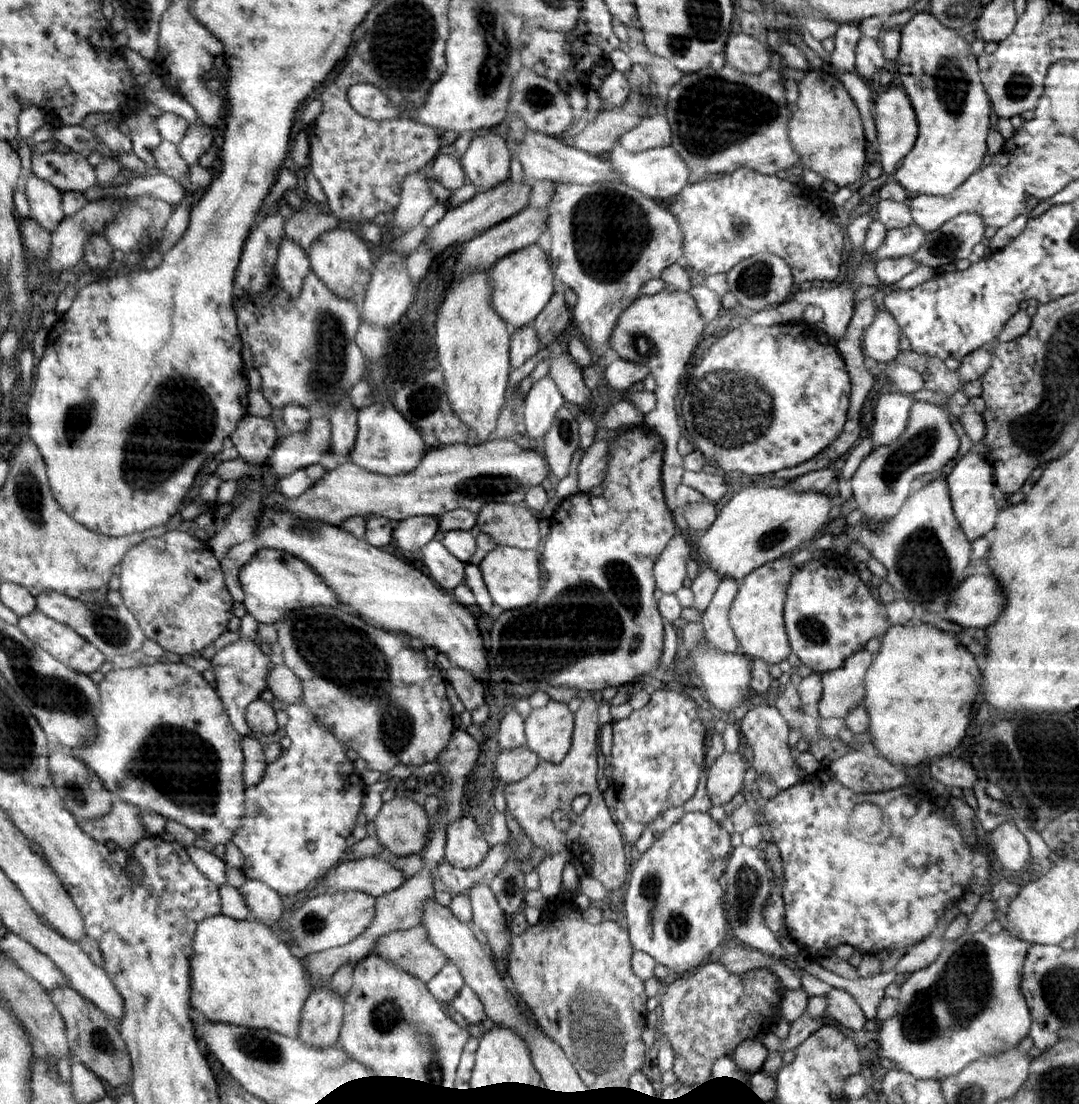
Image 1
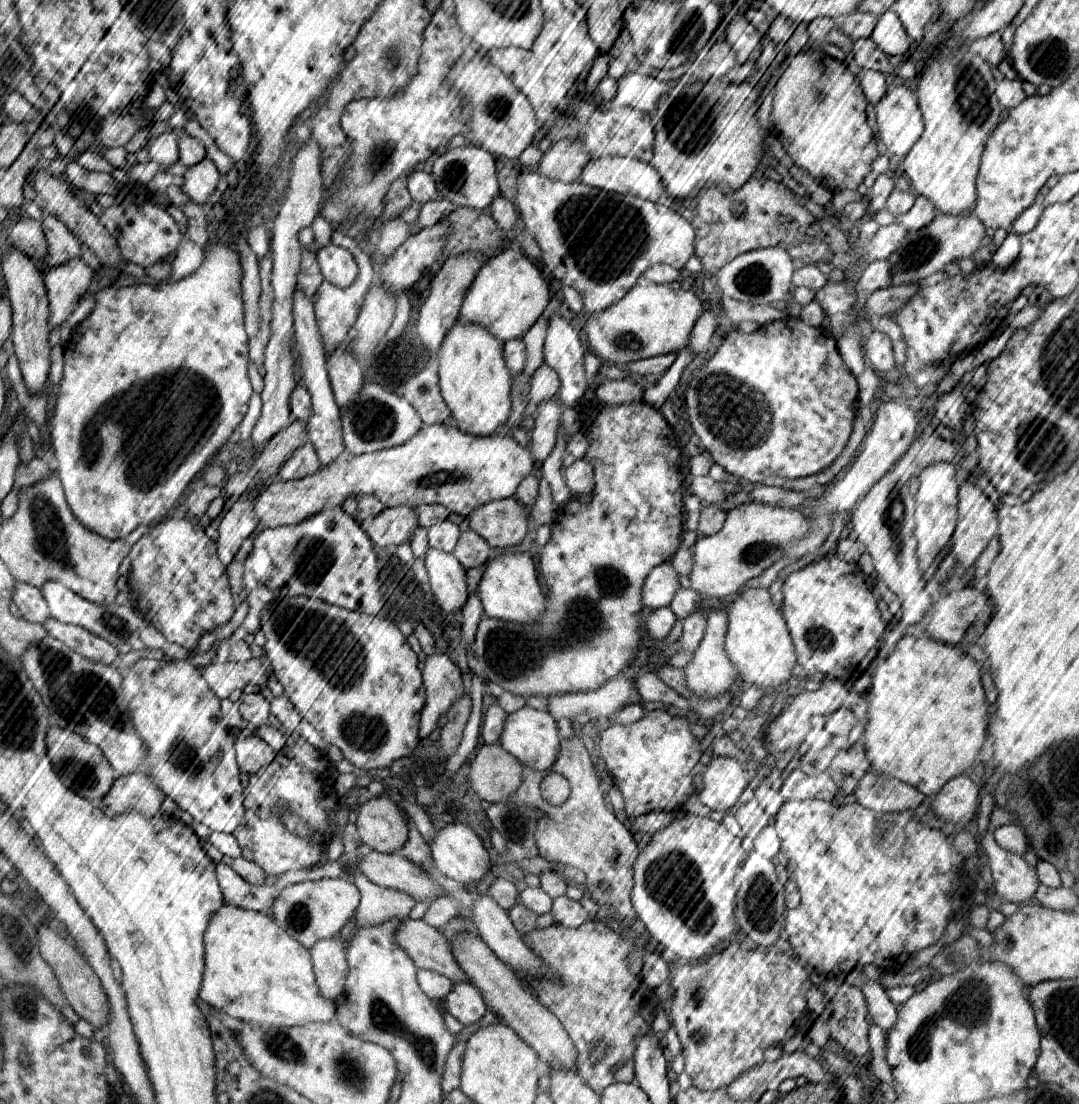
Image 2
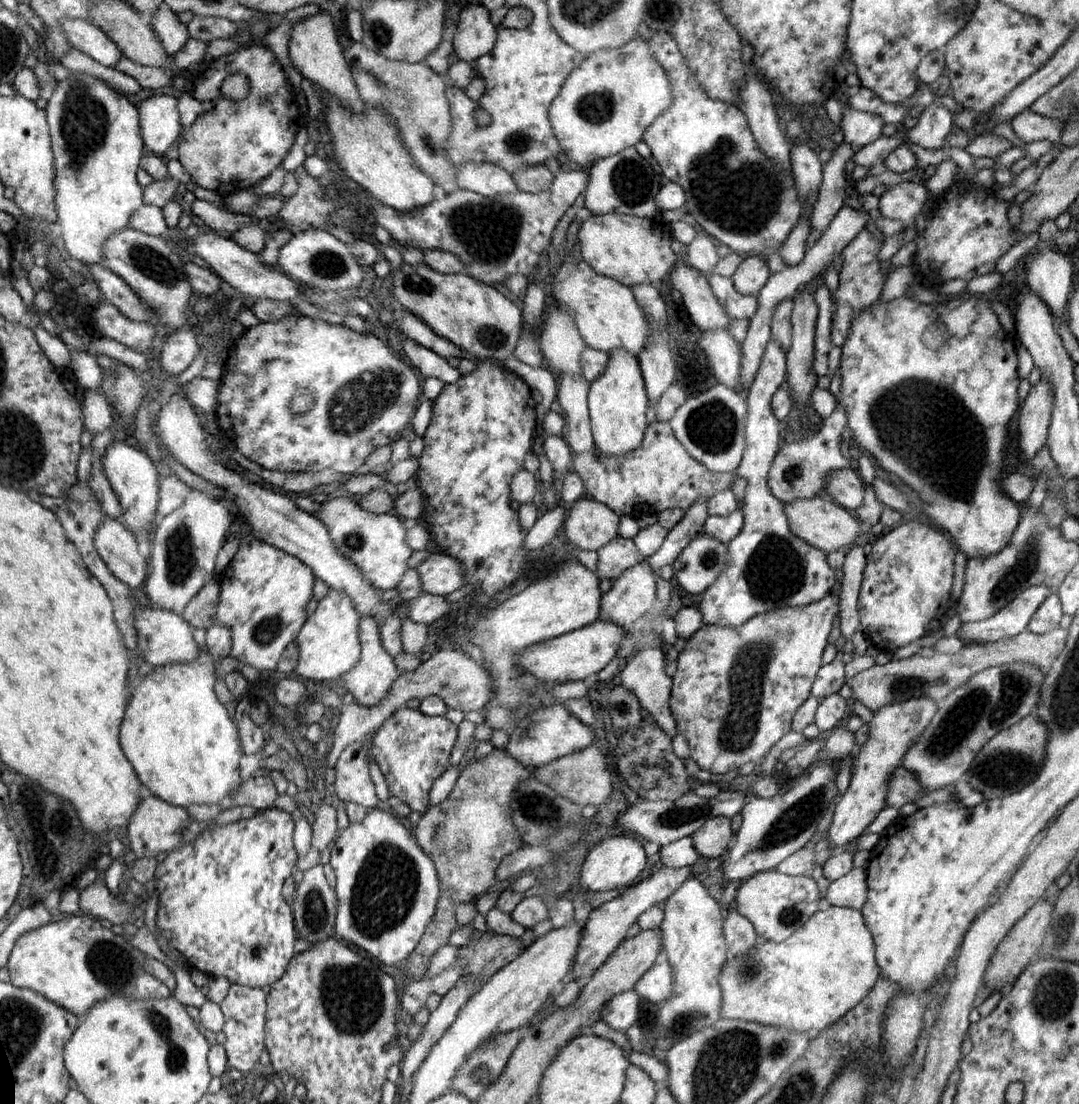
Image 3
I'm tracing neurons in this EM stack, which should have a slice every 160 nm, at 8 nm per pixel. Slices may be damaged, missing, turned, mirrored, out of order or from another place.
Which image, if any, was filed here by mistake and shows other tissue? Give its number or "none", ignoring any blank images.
none

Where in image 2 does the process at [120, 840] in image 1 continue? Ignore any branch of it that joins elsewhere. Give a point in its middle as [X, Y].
[135, 793]

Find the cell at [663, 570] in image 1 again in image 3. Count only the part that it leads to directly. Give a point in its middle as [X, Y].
[441, 575]

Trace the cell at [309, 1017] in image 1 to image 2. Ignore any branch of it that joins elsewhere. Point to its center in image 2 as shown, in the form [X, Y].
[330, 956]

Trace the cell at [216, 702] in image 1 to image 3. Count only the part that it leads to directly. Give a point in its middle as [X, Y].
[892, 729]

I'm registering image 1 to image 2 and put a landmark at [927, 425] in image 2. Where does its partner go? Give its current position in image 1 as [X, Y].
[931, 417]

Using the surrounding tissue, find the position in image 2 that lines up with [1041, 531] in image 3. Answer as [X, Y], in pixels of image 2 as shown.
[42, 520]

